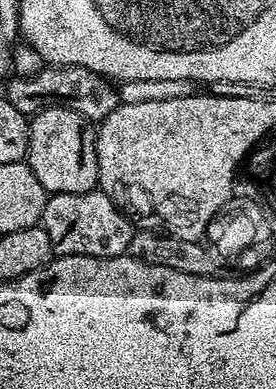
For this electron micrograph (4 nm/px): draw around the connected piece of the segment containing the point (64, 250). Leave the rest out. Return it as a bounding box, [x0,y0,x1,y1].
[40,189,135,258]

